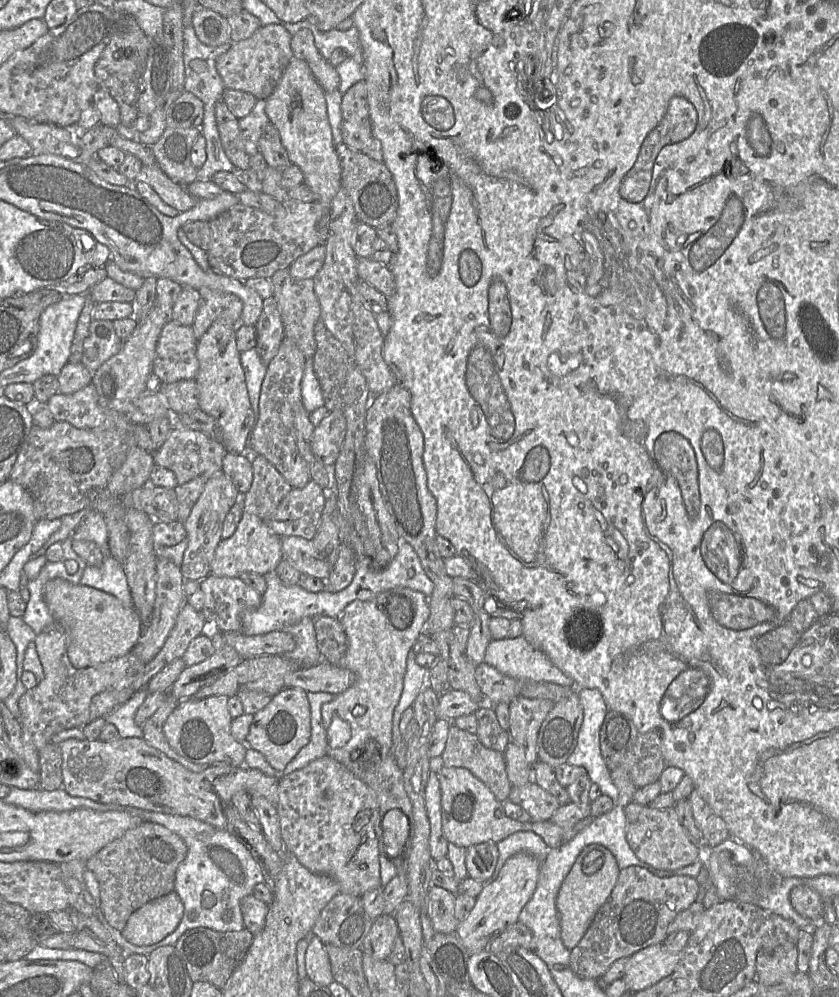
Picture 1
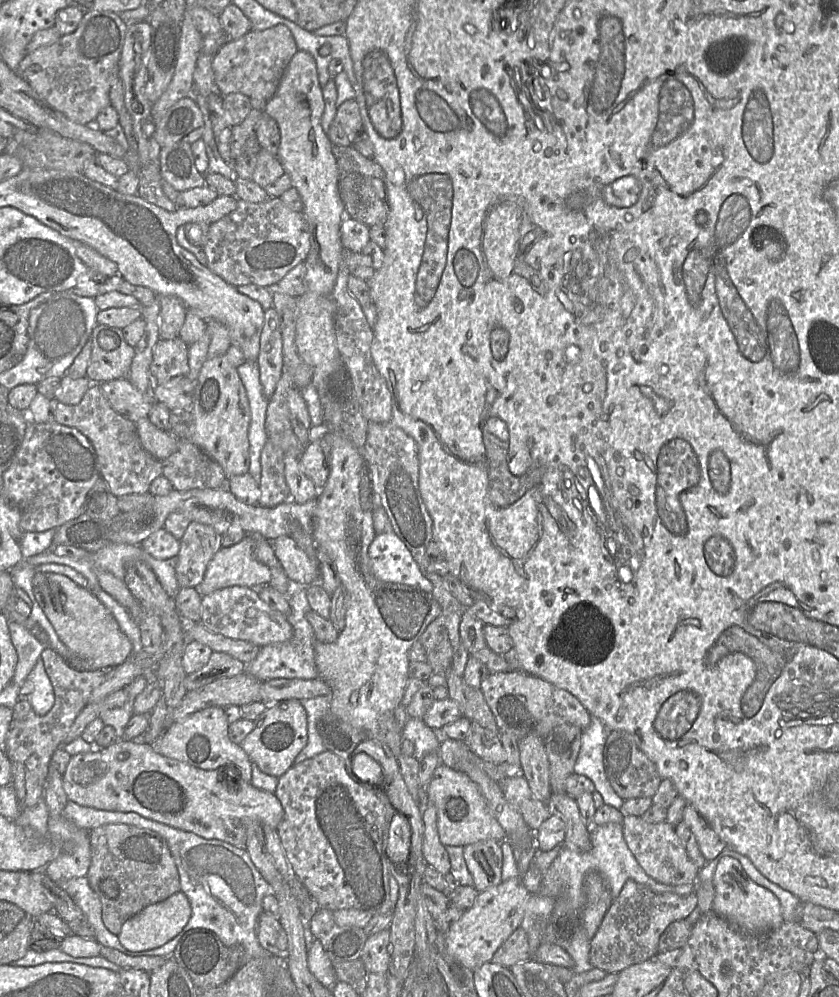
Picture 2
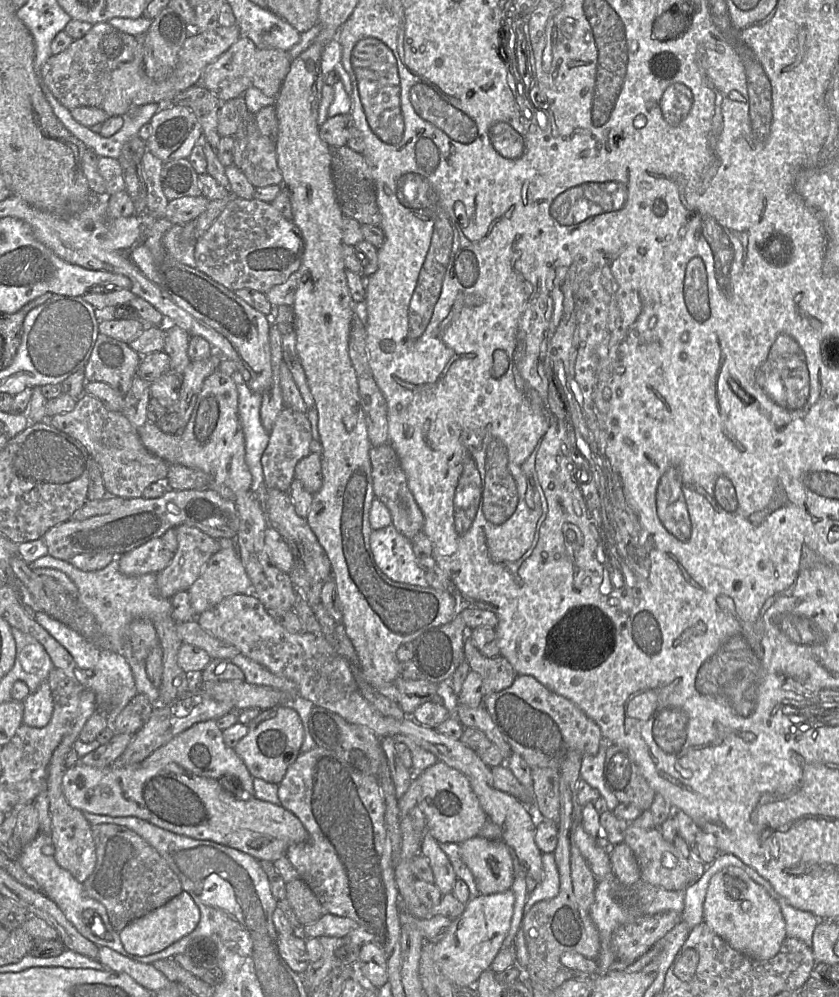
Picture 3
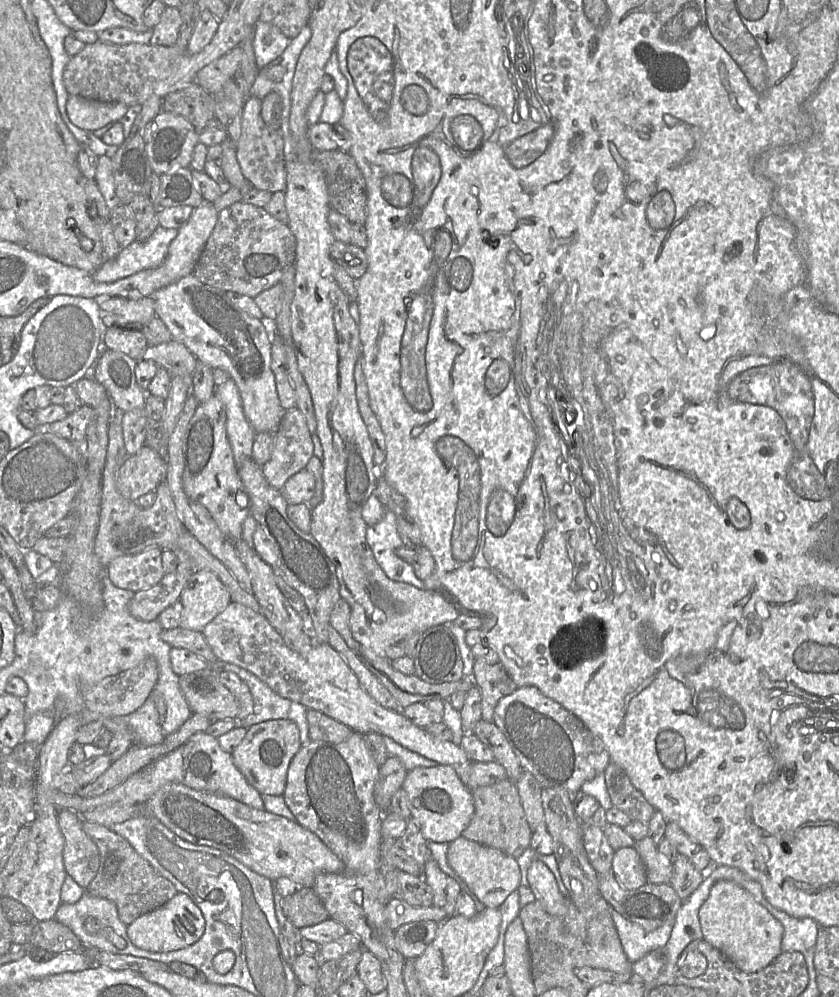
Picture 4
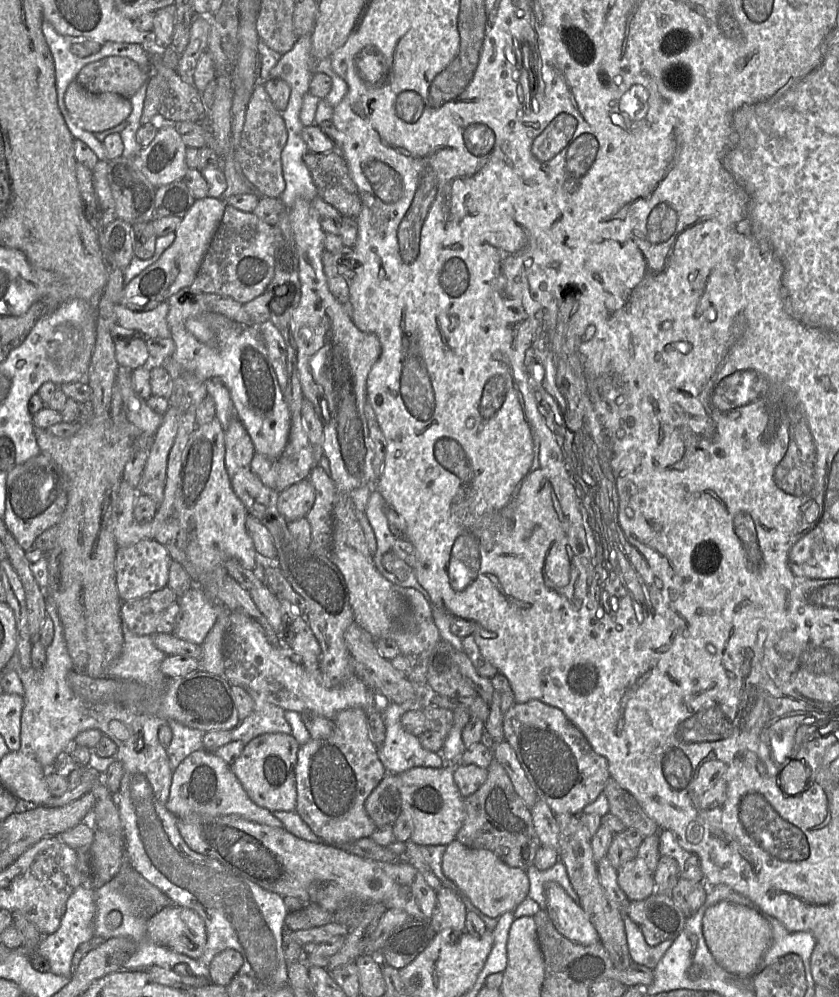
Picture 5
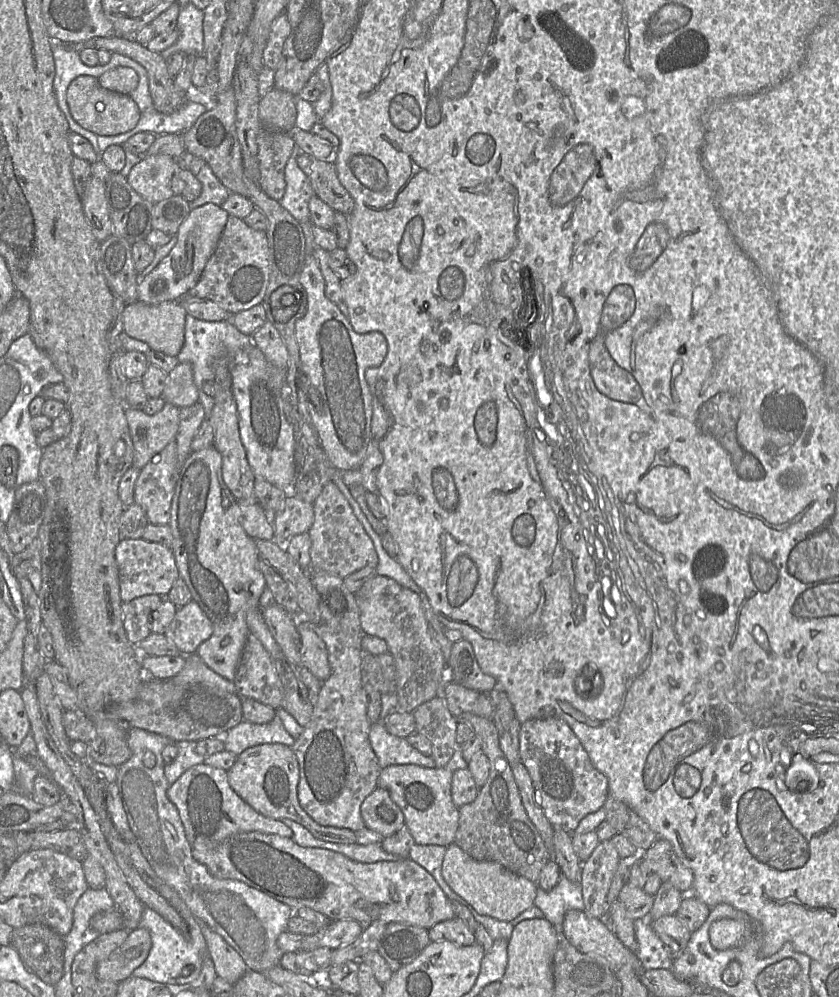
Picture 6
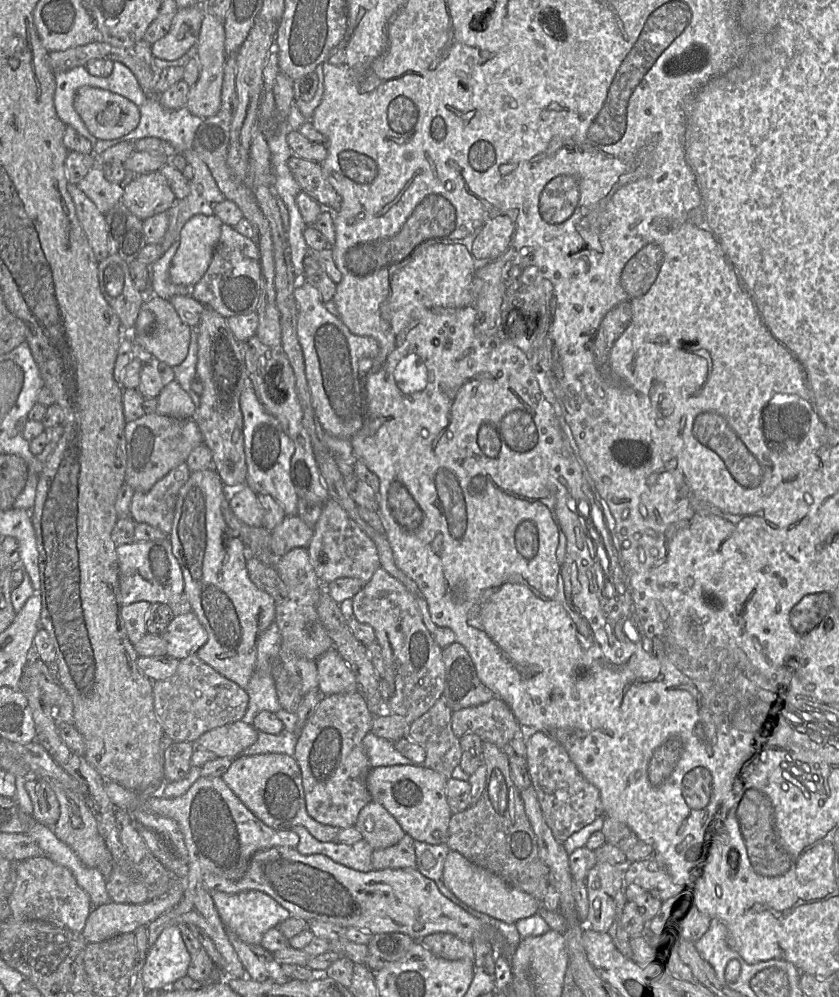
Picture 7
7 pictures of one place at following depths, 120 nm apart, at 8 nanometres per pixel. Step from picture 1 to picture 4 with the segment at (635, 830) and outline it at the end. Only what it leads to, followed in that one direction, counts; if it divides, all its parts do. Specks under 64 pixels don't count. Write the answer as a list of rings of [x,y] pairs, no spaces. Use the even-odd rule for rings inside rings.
[[[646,836],[635,841],[633,847],[645,866],[648,883],[655,885],[670,884],[673,863],[659,851],[658,845]]]

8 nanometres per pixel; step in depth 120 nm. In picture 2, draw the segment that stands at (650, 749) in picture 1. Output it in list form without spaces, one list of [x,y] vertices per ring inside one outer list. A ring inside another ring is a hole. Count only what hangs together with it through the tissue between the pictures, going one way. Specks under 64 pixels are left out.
[[[607,730],[603,764],[613,790],[623,800],[639,797],[652,798],[662,780],[654,762],[639,748],[634,738],[622,730]]]

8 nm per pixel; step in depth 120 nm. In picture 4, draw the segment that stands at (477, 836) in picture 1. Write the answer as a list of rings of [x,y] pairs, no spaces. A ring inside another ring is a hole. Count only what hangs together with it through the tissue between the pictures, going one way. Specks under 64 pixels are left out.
[[[438,764],[435,767],[417,767],[407,773],[402,788],[408,798],[411,817],[421,826],[427,842],[450,843],[462,836],[473,814],[472,790],[462,782],[450,765]]]

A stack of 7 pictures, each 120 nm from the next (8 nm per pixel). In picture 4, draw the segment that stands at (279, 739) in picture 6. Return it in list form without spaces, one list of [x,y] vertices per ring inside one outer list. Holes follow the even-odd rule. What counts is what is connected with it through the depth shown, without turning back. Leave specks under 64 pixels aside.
[[[212,663],[215,671],[229,671],[237,674],[250,688],[253,698],[253,711],[238,722],[239,726],[249,729],[251,726],[268,720],[287,719],[292,701],[275,693],[268,685],[253,673],[230,663]]]

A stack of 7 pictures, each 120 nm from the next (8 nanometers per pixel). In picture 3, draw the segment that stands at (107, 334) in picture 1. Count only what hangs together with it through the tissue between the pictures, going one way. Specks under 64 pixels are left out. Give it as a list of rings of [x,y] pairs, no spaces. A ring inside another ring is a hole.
[[[99,333],[84,368],[85,379],[107,383],[125,396],[138,374],[141,358],[128,344]]]

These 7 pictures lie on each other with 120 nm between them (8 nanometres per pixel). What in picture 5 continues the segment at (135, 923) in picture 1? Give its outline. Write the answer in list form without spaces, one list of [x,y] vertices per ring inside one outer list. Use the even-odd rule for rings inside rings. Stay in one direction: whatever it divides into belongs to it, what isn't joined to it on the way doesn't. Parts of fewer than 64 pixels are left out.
[[[176,904],[149,920],[147,936],[156,944],[194,959],[202,956],[207,942],[205,923],[199,914]]]

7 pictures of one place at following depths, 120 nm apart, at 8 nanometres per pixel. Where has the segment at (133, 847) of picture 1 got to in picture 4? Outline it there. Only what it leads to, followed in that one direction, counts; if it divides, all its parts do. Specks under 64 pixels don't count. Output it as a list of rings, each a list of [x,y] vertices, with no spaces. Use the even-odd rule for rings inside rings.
[[[83,822],[84,832],[100,852],[99,870],[85,892],[114,902],[121,922],[129,925],[138,917],[162,906],[177,894],[174,885],[143,859],[130,843],[112,829],[94,822]]]

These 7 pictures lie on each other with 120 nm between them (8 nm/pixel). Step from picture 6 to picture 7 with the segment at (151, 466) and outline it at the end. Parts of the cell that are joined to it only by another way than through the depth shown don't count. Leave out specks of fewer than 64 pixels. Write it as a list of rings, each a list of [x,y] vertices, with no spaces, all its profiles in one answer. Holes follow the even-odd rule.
[[[182,463],[149,491],[135,491],[130,506],[130,517],[136,523],[149,524],[169,535],[179,490],[187,482],[190,474],[187,463]]]

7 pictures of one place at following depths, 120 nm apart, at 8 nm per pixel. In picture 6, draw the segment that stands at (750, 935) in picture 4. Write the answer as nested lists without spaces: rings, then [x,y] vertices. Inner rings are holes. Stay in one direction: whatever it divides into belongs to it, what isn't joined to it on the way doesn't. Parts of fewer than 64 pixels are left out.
[[[720,919],[713,922],[709,928],[709,940],[716,950],[727,950],[740,946],[754,932],[758,933],[753,922],[741,922],[735,919]]]

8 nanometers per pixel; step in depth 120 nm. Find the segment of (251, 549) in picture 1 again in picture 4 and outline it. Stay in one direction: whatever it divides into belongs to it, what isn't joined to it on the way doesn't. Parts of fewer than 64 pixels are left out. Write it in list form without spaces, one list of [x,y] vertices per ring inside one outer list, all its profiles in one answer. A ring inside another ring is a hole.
[[[297,407],[286,410],[273,438],[271,458],[262,466],[265,478],[282,492],[287,480],[306,468],[313,456],[313,439],[304,415]],[[208,570],[192,574],[180,601],[183,612],[179,627],[199,632],[232,602],[224,584]]]

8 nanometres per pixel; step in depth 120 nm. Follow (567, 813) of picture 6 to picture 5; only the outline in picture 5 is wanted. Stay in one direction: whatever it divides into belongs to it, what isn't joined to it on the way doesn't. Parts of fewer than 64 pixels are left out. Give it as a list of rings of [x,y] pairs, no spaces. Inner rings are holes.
[[[539,700],[515,703],[504,715],[503,732],[538,798],[544,800],[554,814],[579,815],[604,791],[610,777],[608,761],[593,750],[583,733],[560,709]]]

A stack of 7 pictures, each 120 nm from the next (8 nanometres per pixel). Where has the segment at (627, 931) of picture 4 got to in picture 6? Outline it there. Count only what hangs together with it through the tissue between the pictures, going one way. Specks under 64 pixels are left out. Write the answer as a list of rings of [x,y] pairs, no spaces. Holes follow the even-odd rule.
[[[648,917],[634,921],[634,929],[638,942],[636,956],[644,970],[670,969],[673,964],[671,948],[663,943],[654,932]]]

